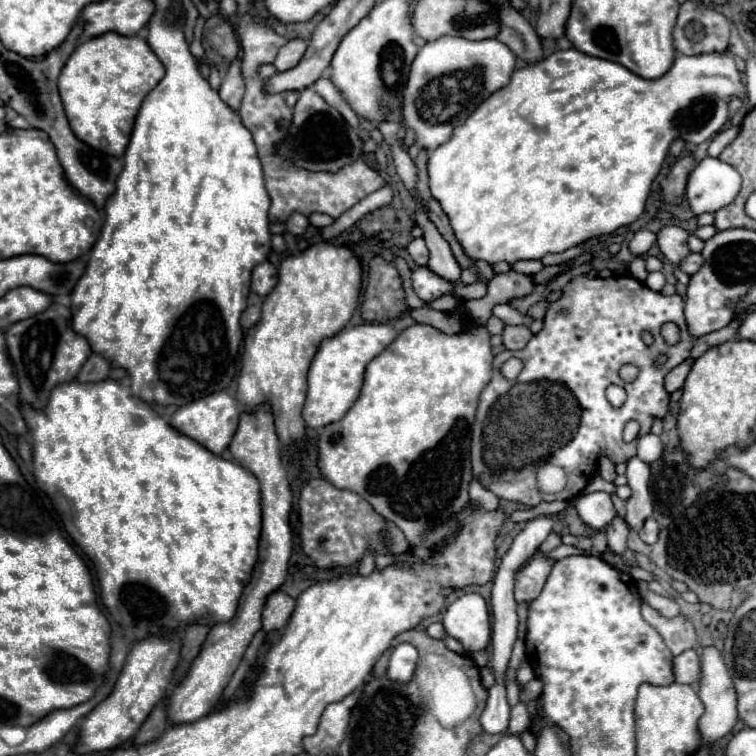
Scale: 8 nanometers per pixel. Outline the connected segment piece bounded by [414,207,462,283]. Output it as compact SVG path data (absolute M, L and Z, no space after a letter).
M420 207L418 213L414 215L414 221L422 227L424 231L424 241L428 245L428 251L430 251L430 261L428 261L428 269L434 271L436 275L444 277L446 281L450 283L456 283L460 281L460 265L456 263L452 251L450 251L450 245L446 243L446 239L438 233L438 229L434 227L434 223L428 219L426 211Z

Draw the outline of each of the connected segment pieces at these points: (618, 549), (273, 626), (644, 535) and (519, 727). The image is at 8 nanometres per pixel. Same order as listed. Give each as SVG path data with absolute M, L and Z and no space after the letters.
M616 517L616 519L606 527L606 537L608 537L608 549L614 551L616 555L624 555L624 551L628 549L628 545L626 545L628 525L624 523L624 519Z
M274 591L268 601L266 601L266 607L264 607L264 613L262 613L262 629L266 633L272 633L272 631L280 631L290 615L294 613L294 599L288 597L286 593L282 591Z
M650 517L650 519L646 519L646 523L644 523L644 527L640 529L640 539L644 541L644 543L656 543L656 539L658 539L658 533L660 533L660 527L658 527L658 523Z
M518 703L510 715L510 733L524 733L530 727L530 723L532 719L528 715L528 707L524 703Z

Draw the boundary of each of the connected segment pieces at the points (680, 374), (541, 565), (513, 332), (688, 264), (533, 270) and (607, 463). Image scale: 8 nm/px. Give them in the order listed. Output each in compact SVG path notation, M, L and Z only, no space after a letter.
M686 359L686 361L680 363L678 367L674 367L674 369L670 371L670 375L666 375L666 389L668 389L670 393L684 387L684 381L686 381L692 365L694 365L694 359Z
M534 555L518 573L516 573L516 603L532 603L544 589L546 579L554 567L554 559L548 555Z
M506 325L502 339L506 349L522 349L532 339L532 331L526 325Z
M690 253L690 255L684 259L684 263L680 265L680 269L686 271L688 275L694 275L702 265L704 265L704 257L702 257L700 253Z
M518 261L512 269L514 269L514 271L518 271L518 273L532 276L536 275L536 273L540 273L540 271L544 269L544 265L542 265L540 261Z
M600 457L598 465L600 465L600 477L602 477L604 481L614 483L614 479L616 479L616 469L614 469L614 463L612 463L610 459L606 459L606 457Z

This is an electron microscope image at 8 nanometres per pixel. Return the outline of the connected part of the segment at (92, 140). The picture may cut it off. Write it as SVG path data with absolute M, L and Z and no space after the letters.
M102 33L98 37L84 39L68 57L58 77L60 97L72 131L86 145L106 151L108 155L122 157L130 141L140 103L162 77L164 65L154 55L146 39L138 35L124 37L118 33Z

